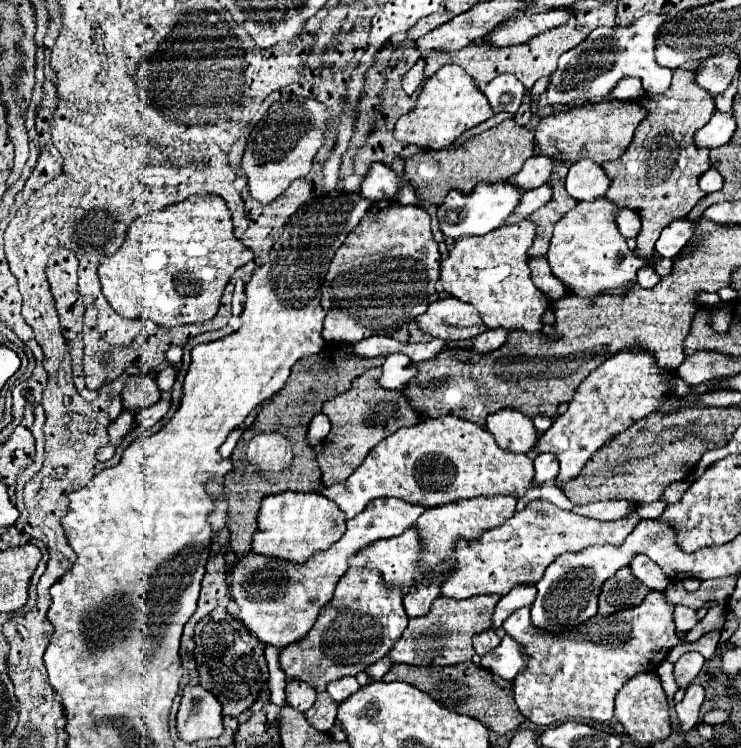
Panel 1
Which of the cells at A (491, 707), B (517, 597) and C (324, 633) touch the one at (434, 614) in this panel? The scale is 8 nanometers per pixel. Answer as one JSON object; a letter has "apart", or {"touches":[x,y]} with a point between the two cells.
{"A":{"touches":[431,665]},"B":{"touches":[494,610]},"C":{"touches":[399,637]}}

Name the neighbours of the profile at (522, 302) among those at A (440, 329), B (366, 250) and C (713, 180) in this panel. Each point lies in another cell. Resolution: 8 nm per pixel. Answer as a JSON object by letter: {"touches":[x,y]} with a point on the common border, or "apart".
{"A":{"touches":[473,306]},"B":{"touches":[439,271]},"C":"apart"}

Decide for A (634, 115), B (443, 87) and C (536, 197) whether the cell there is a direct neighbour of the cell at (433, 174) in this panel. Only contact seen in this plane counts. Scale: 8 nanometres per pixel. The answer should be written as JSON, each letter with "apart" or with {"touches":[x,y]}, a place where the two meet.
{"A":{"touches":[534,139]},"B":{"touches":[436,149]},"C":"apart"}

